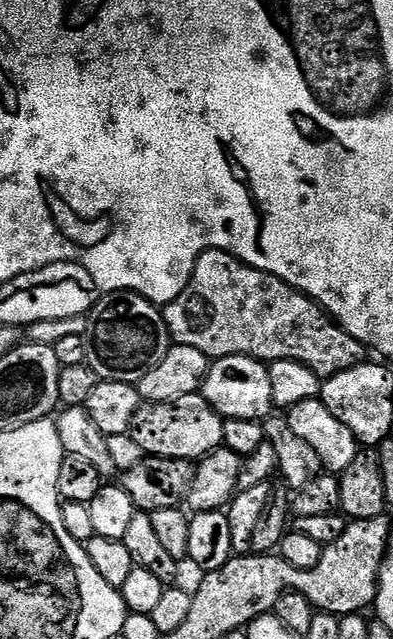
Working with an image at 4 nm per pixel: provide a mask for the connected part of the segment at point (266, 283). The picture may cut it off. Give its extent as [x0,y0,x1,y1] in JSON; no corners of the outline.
[164,251,368,377]

